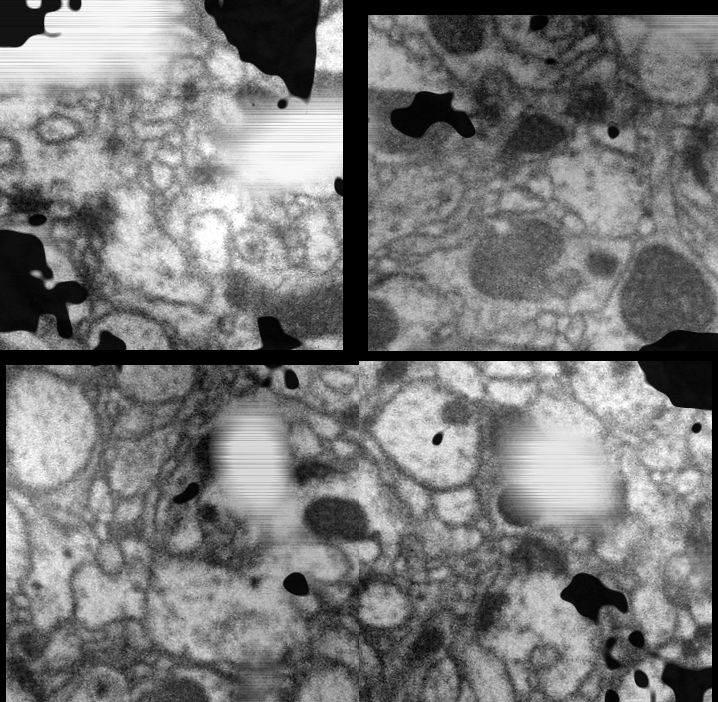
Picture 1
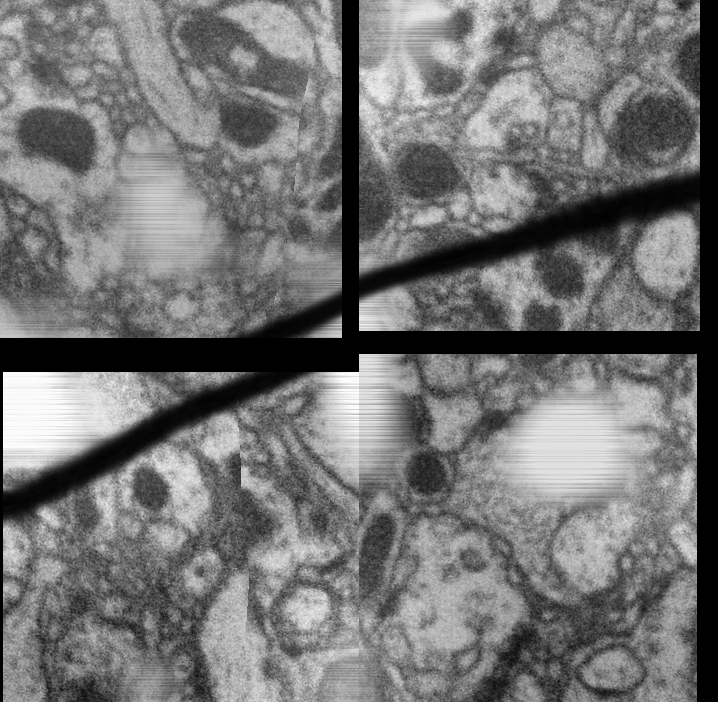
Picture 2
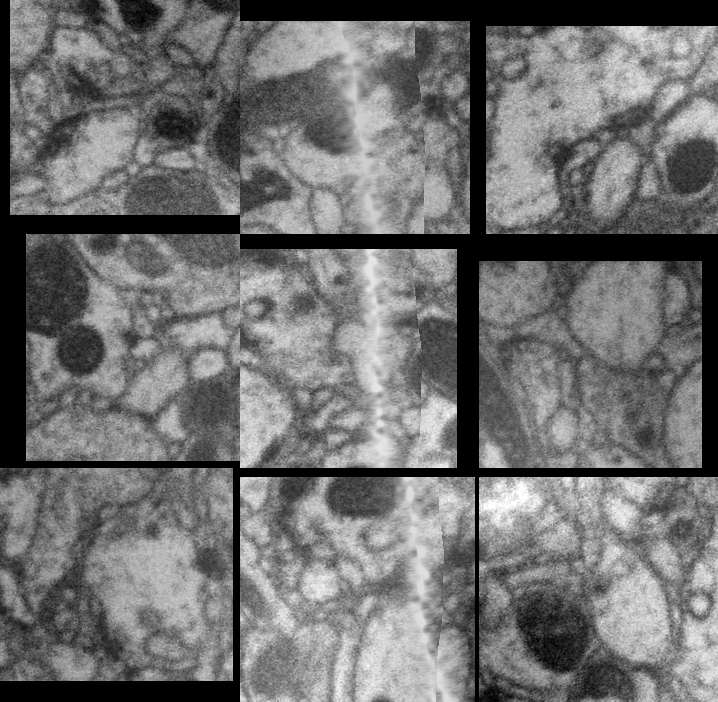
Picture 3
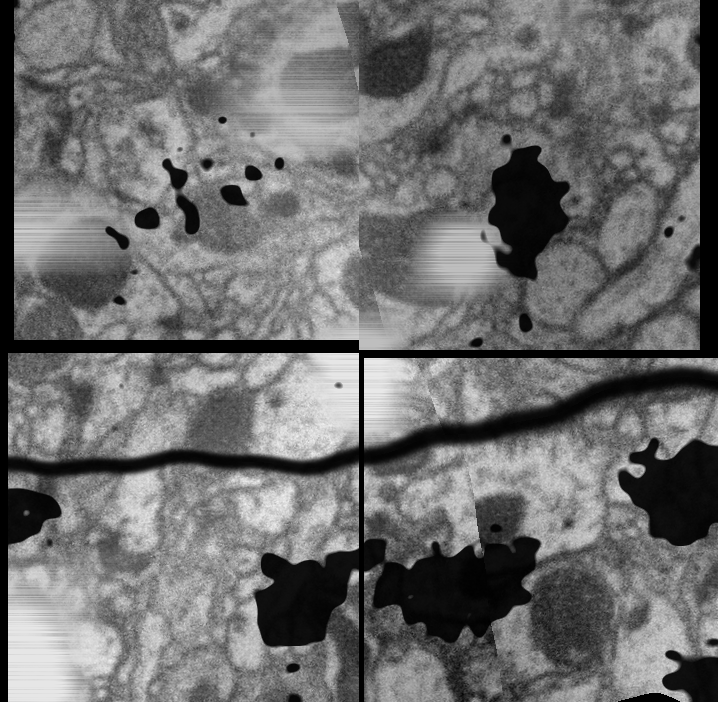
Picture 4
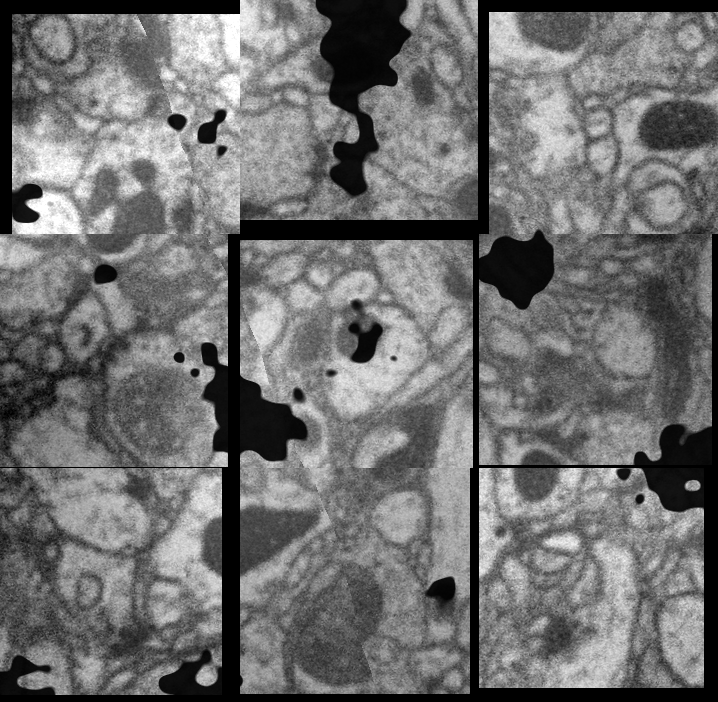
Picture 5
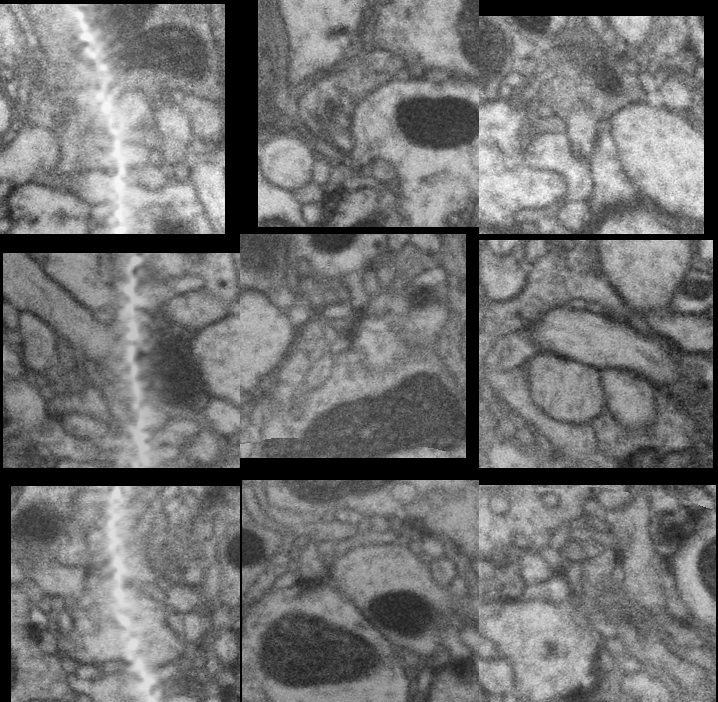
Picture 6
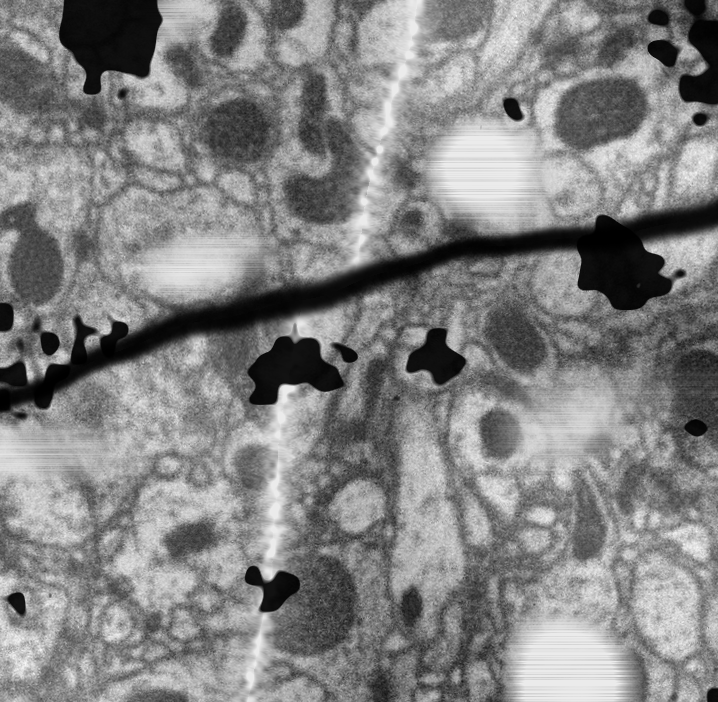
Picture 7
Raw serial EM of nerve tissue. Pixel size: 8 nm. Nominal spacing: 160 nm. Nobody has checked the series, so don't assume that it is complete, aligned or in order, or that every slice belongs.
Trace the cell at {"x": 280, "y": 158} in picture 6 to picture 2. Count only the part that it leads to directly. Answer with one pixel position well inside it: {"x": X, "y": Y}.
{"x": 305, "y": 605}

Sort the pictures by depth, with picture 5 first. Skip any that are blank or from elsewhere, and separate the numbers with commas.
5, 7, 2, 3, 1, 4, 6

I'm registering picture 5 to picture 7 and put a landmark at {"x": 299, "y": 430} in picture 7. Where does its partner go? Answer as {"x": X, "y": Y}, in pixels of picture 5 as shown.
{"x": 351, "y": 453}

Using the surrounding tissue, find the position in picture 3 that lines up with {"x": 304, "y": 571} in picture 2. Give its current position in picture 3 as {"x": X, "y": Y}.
{"x": 322, "y": 540}

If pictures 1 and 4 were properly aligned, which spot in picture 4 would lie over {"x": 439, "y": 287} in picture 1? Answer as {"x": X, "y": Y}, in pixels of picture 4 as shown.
{"x": 313, "y": 247}

